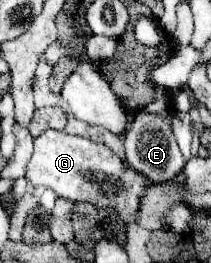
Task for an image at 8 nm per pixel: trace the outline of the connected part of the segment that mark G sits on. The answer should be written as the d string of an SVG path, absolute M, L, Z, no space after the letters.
M49 129L35 139L35 151L27 165L27 181L31 181L35 187L49 187L65 199L117 209L125 223L133 223L131 211L139 207L139 197L149 183L141 173L125 167L121 159L105 145L93 145L85 137L67 135L55 129Z

